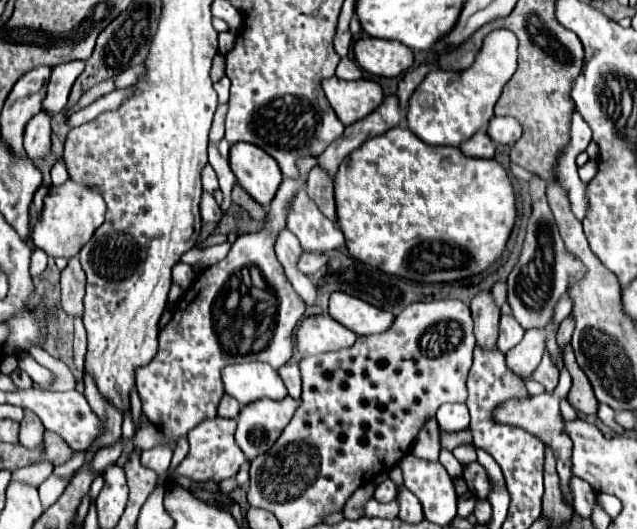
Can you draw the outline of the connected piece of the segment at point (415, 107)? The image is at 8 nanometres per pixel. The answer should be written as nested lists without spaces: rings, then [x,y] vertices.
[[[493,30],[483,40],[475,62],[463,72],[431,70],[409,98],[409,130],[431,146],[459,146],[493,118],[495,102],[505,82],[517,70],[517,36],[511,30]]]

